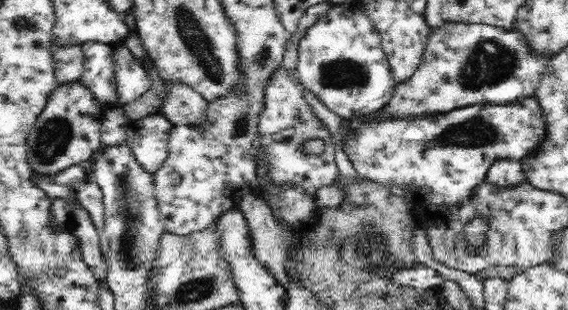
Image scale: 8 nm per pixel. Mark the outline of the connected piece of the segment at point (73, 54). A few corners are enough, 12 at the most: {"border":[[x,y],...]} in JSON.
{"border":[[68,44],[54,50],[57,84],[79,81],[83,49]]}

